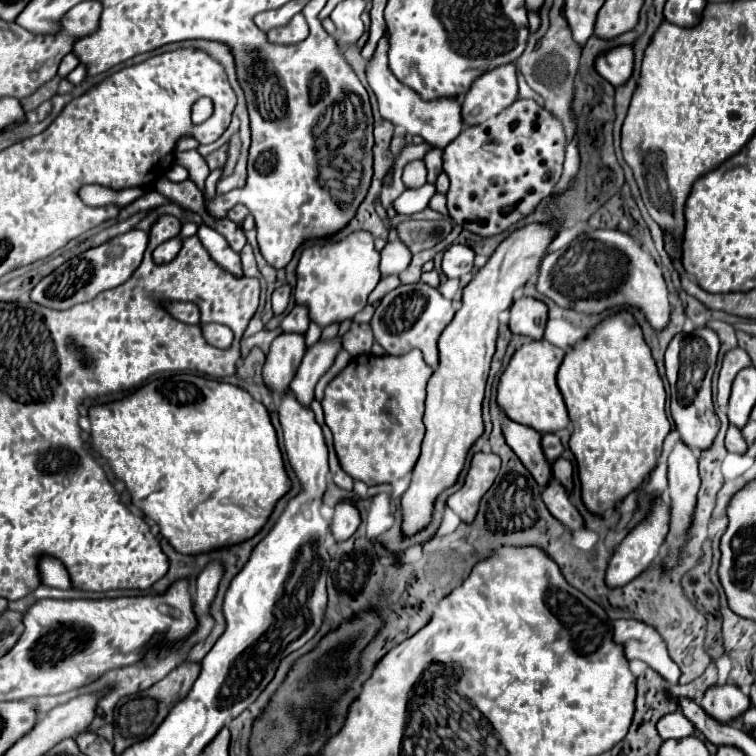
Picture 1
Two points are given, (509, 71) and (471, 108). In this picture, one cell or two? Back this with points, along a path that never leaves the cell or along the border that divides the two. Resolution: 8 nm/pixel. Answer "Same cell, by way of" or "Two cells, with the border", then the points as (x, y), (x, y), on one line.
Same cell, by way of (493, 77)

